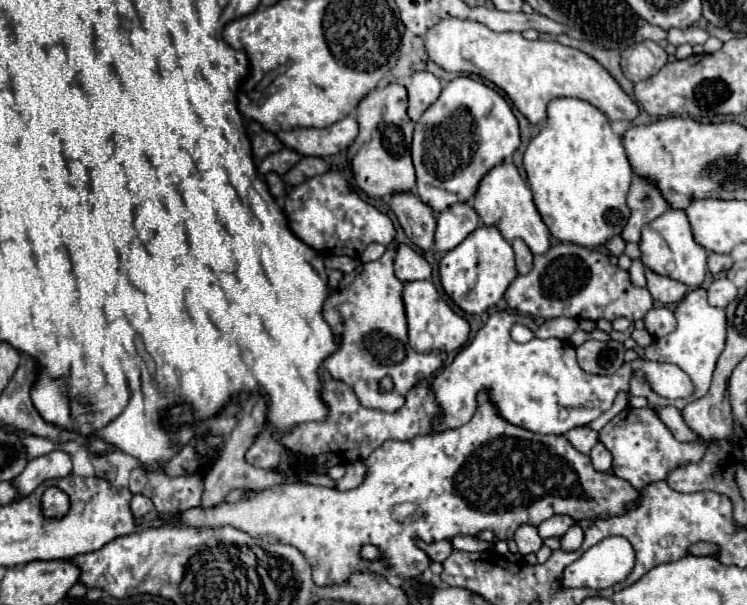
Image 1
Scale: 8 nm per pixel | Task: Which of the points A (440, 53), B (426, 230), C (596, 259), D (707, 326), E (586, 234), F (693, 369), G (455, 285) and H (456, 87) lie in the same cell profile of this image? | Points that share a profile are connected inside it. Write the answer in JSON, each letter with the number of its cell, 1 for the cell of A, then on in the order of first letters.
{"A":1,"B":2,"C":3,"D":4,"E":5,"F":4,"G":6,"H":7}

